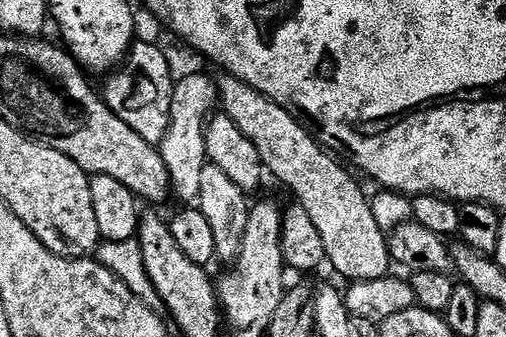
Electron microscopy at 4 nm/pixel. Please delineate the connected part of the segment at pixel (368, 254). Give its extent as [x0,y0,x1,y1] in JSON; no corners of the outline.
[219,74,391,282]

